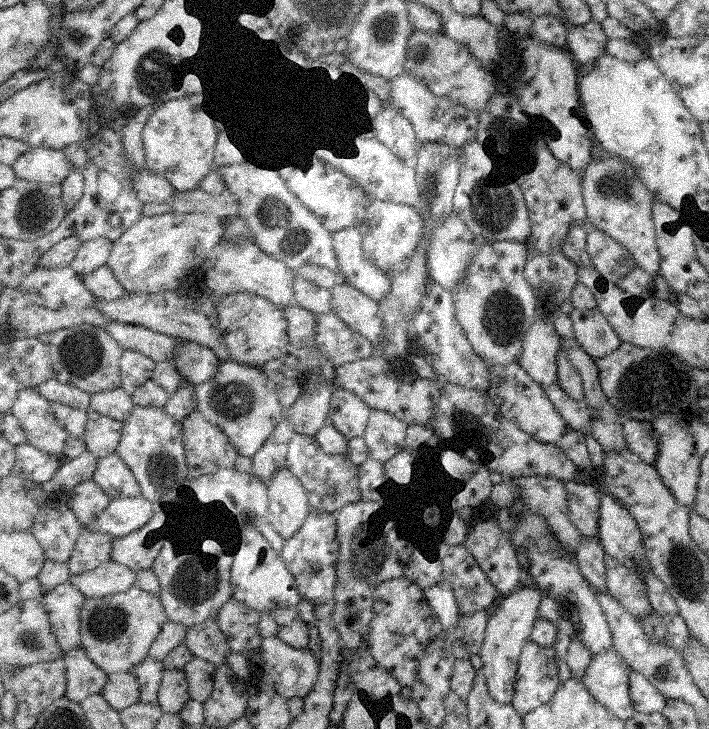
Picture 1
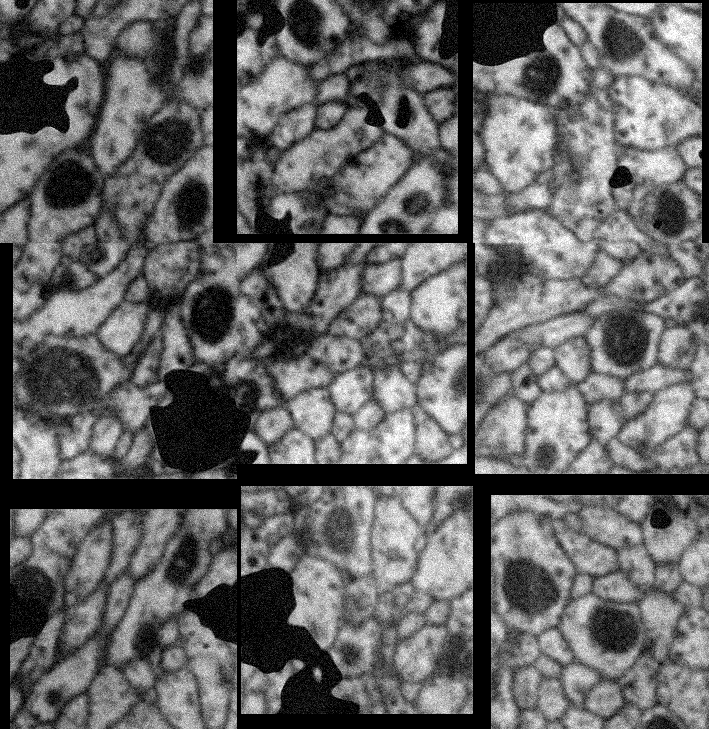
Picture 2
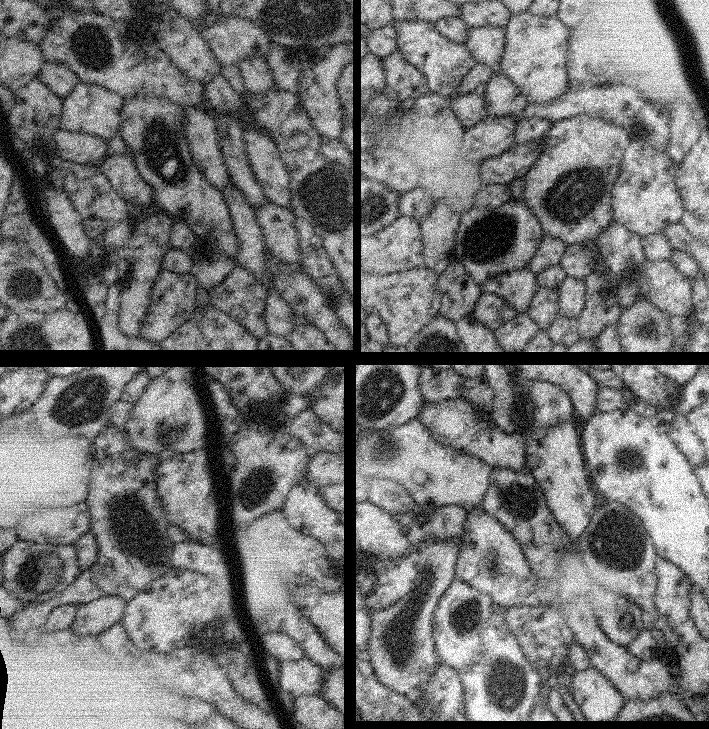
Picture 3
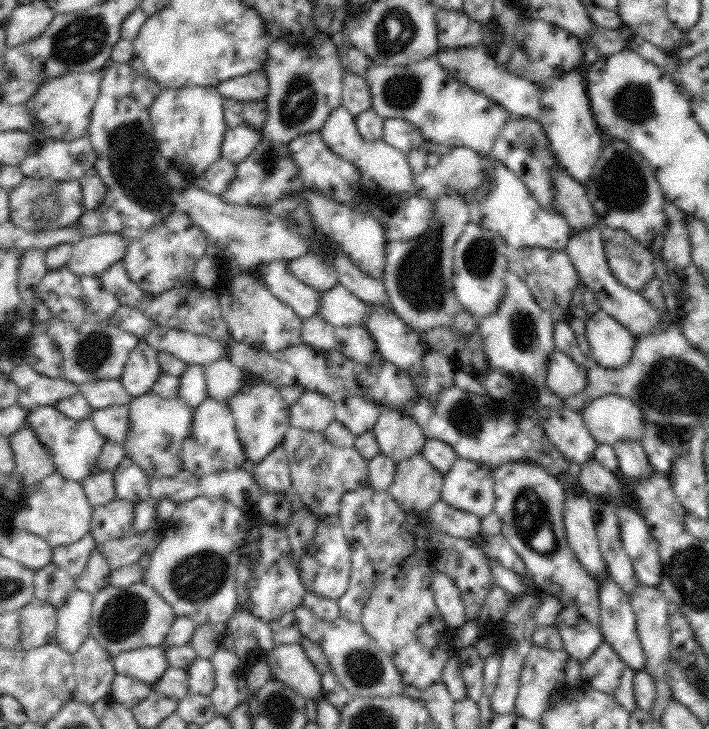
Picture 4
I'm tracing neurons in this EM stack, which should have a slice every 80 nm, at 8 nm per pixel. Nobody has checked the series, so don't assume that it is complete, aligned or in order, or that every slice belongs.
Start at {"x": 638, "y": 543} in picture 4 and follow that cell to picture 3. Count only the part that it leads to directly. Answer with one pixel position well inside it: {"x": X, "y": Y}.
{"x": 265, "y": 161}

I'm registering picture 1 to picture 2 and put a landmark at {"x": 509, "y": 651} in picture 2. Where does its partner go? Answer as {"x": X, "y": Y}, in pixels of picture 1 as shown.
{"x": 217, "y": 642}

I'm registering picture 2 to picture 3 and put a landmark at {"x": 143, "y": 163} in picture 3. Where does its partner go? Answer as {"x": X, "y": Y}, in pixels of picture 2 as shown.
{"x": 203, "y": 561}

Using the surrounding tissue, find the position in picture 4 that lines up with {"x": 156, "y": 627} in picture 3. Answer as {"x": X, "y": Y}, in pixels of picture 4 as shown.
{"x": 150, "y": 266}

